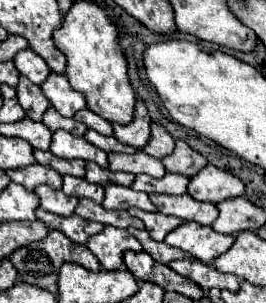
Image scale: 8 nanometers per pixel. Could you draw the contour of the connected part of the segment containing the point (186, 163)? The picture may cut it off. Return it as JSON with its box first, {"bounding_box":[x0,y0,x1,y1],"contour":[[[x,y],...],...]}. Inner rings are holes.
{"bounding_box":[162,139,208,177],"contour":[[[180,139],[176,141],[174,153],[164,157],[162,163],[168,173],[182,173],[186,177],[196,175],[200,169],[204,169],[208,165],[208,161],[198,151],[194,151],[188,143],[184,143]]]}

